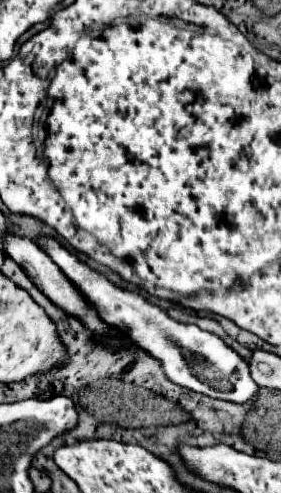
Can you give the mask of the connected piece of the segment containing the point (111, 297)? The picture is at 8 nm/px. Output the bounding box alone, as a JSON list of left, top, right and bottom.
[37,235,259,403]

